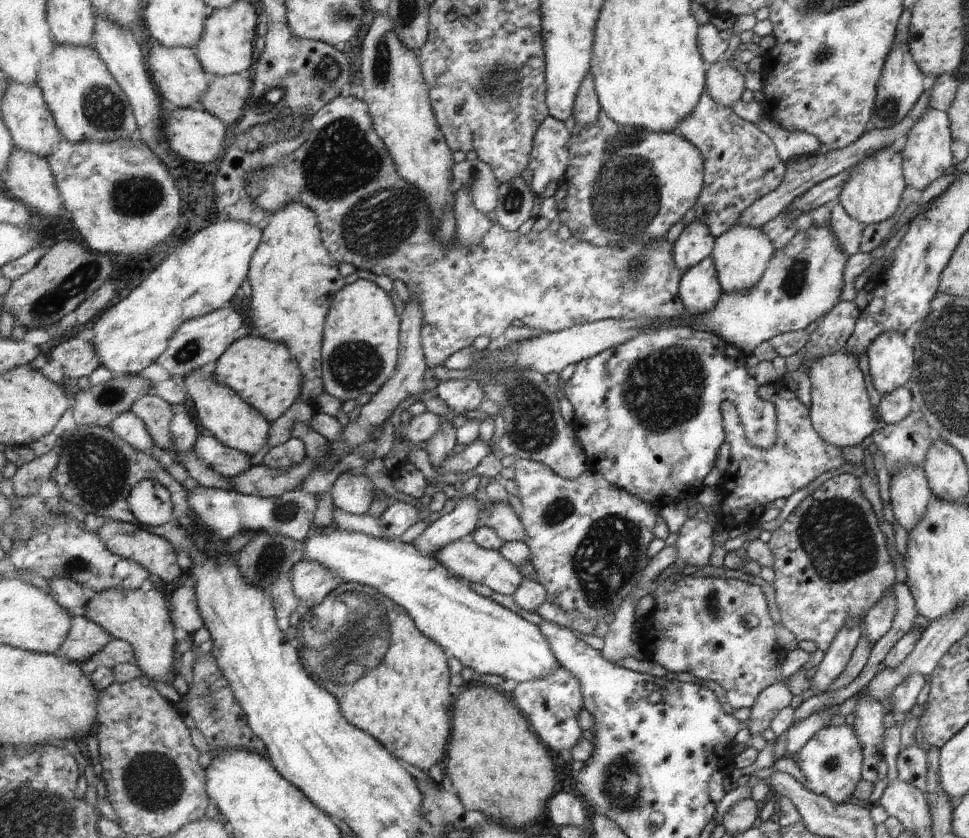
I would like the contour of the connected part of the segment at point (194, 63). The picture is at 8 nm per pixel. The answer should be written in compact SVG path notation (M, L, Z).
M152 40L151 47L149 64L152 66L152 75L170 106L184 109L200 107L216 76L204 69L203 62L197 56L198 52L187 47L169 48L156 40Z

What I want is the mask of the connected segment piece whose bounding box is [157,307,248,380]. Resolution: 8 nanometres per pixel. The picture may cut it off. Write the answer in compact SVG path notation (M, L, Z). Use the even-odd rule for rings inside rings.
M235 308L220 309L213 314L185 323L175 333L168 351L160 356L157 363L166 369L174 380L190 377L197 369L204 368L212 362L218 363L232 344L246 337L246 334L248 336L248 326L244 324L244 318L236 312Z

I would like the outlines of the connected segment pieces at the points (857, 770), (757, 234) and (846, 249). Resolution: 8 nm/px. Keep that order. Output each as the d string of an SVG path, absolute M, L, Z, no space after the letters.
M827 725L808 740L798 758L797 764L806 778L809 792L828 798L835 806L854 802L853 793L862 780L863 755L852 726Z
M736 224L718 239L710 258L715 262L718 270L720 285L723 286L724 293L746 293L752 291L766 274L768 264L775 254L775 249L768 241L766 233L762 228Z
M838 201L832 203L830 209L832 216L830 216L829 228L839 245L839 250L846 257L858 253L864 225L850 217Z

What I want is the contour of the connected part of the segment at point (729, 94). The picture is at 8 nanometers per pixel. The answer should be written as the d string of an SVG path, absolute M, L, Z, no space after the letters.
M727 57L707 66L707 94L720 107L732 109L746 92L745 76L727 62Z

